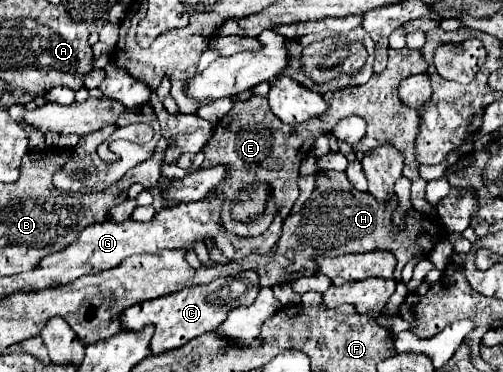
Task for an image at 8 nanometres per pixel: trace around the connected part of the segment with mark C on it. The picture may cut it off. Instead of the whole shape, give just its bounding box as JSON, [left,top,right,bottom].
[122,271,260,353]

